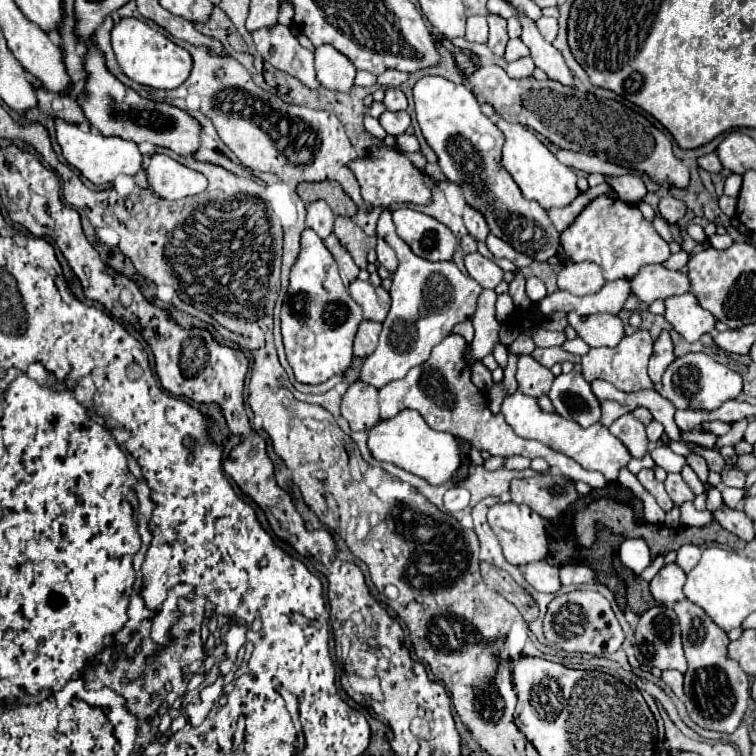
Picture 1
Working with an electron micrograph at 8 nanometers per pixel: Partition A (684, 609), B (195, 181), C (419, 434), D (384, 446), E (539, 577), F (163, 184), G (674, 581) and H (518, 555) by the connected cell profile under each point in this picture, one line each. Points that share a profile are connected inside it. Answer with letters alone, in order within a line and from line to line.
A
B F
C D
E
G
H

